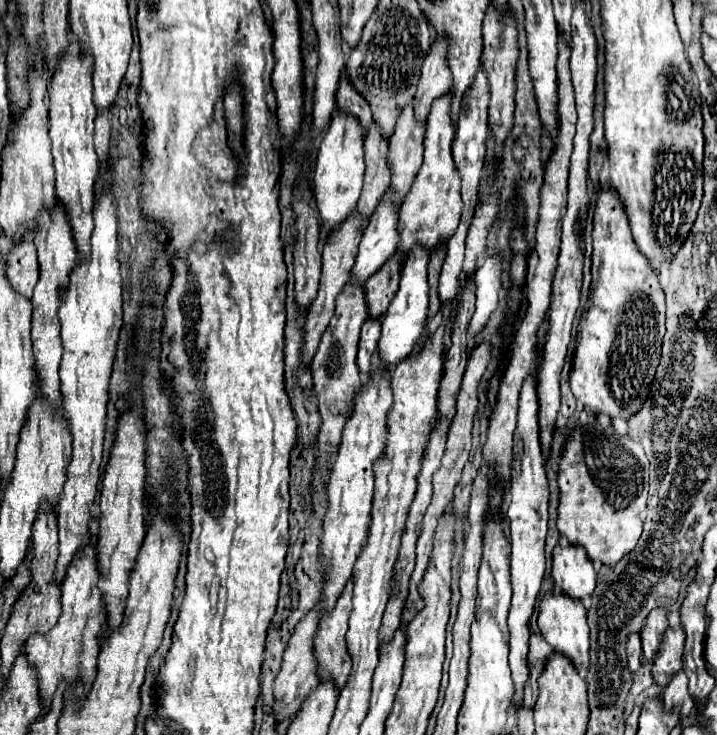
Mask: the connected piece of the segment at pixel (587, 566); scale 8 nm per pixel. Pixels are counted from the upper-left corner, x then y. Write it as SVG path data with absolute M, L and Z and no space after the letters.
M556 546L552 578L554 578L554 586L560 592L576 600L592 596L596 588L596 570L592 562L584 556L582 548Z

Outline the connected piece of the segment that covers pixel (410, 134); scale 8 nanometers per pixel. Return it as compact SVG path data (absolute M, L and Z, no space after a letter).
M414 98L404 106L392 134L392 186L396 192L408 192L422 164L426 122L416 118Z

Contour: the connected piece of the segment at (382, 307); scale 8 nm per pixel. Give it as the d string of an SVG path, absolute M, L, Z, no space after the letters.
M396 250L388 258L388 262L384 262L384 266L374 276L368 278L364 288L366 288L366 302L370 316L382 316L390 306L392 298L398 292L402 264L404 264L404 254Z

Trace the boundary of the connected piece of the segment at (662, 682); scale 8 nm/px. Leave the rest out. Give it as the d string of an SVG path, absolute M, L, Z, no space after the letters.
M668 628L662 640L662 646L658 650L658 656L652 664L652 678L654 684L658 686L666 686L672 676L682 670L684 660L682 660L682 652L684 652L684 632L682 628Z

